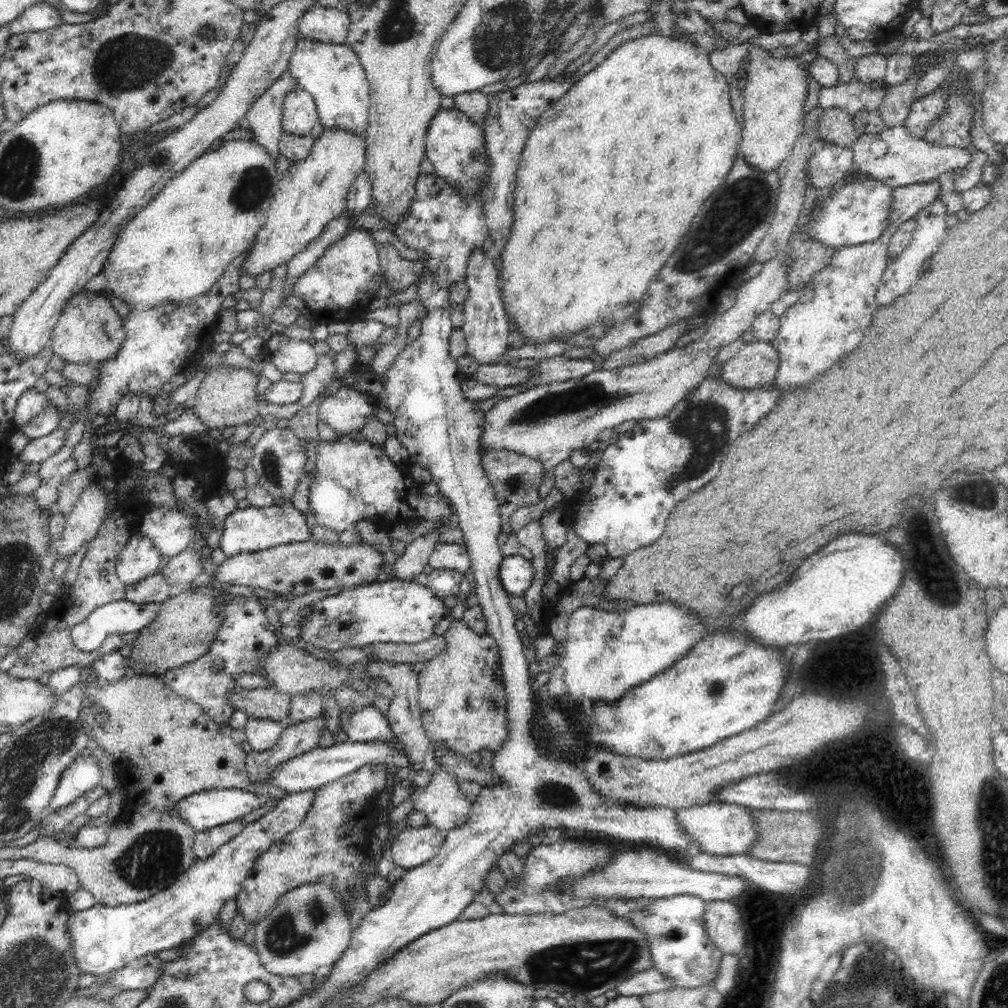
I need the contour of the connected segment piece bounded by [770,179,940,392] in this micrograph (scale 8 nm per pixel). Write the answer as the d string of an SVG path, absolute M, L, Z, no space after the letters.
M939 180L917 183L893 190L894 202L884 234L874 242L838 249L826 266L816 271L801 287L798 302L780 316L780 330L770 343L780 355L780 364L772 386L784 392L792 386L810 384L822 370L836 364L846 352L852 352L864 330L870 326L878 310L876 291L888 264L888 244L896 230L907 220L914 219L918 211L939 199Z

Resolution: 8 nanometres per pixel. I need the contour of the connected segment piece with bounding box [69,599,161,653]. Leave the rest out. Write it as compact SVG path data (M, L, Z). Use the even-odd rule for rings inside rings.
M126 599L110 602L69 631L73 644L83 652L97 650L110 634L130 634L148 626L161 609L160 602L134 604Z

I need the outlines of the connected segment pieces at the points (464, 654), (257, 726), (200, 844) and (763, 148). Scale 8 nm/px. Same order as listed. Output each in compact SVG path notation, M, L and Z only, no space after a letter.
M463 619L455 620L443 634L448 642L444 653L438 654L419 672L418 701L422 712L422 722L431 744L443 744L459 756L468 756L472 752L480 752L488 748L494 754L507 739L508 707L506 707L506 693L503 683L494 678L494 667L501 664L500 648L496 640L488 634L479 635L470 629Z
M249 717L243 732L246 734L245 746L252 751L262 752L278 742L286 724L273 720Z
M241 819L228 822L214 828L197 832L194 838L194 854L196 860L204 860L212 853L215 853L220 846L230 842L240 831L246 826L241 822Z
M752 38L748 40L748 43L750 44L748 48L750 62L745 90L742 91L744 122L737 152L755 170L769 172L777 170L778 166L788 158L788 155L793 151L796 139L803 131L804 101L808 94L808 69L806 69L804 62L792 52L789 52L785 57L778 58L768 55L768 51L755 44Z

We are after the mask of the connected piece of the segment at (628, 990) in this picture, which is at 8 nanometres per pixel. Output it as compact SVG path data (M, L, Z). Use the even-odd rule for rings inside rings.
M652 967L631 974L629 978L620 981L616 986L618 995L626 996L644 996L653 992L672 990L675 988L673 984L660 971L654 970Z

